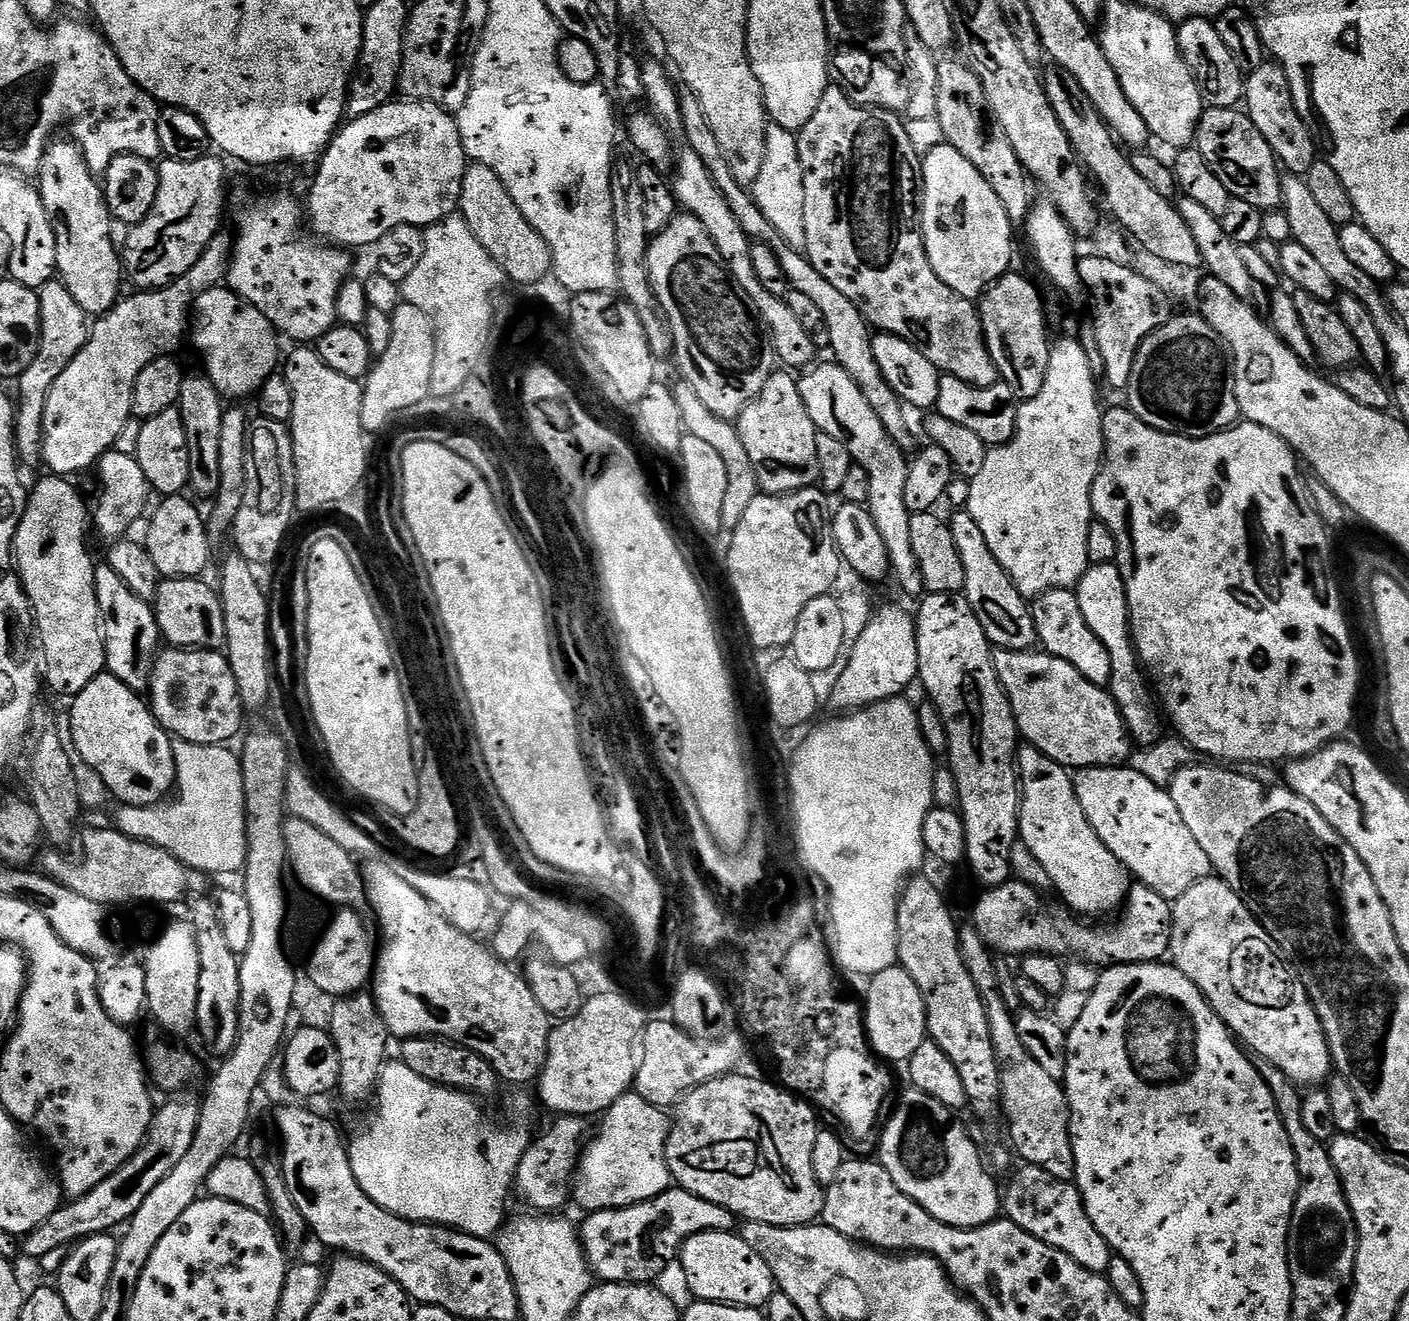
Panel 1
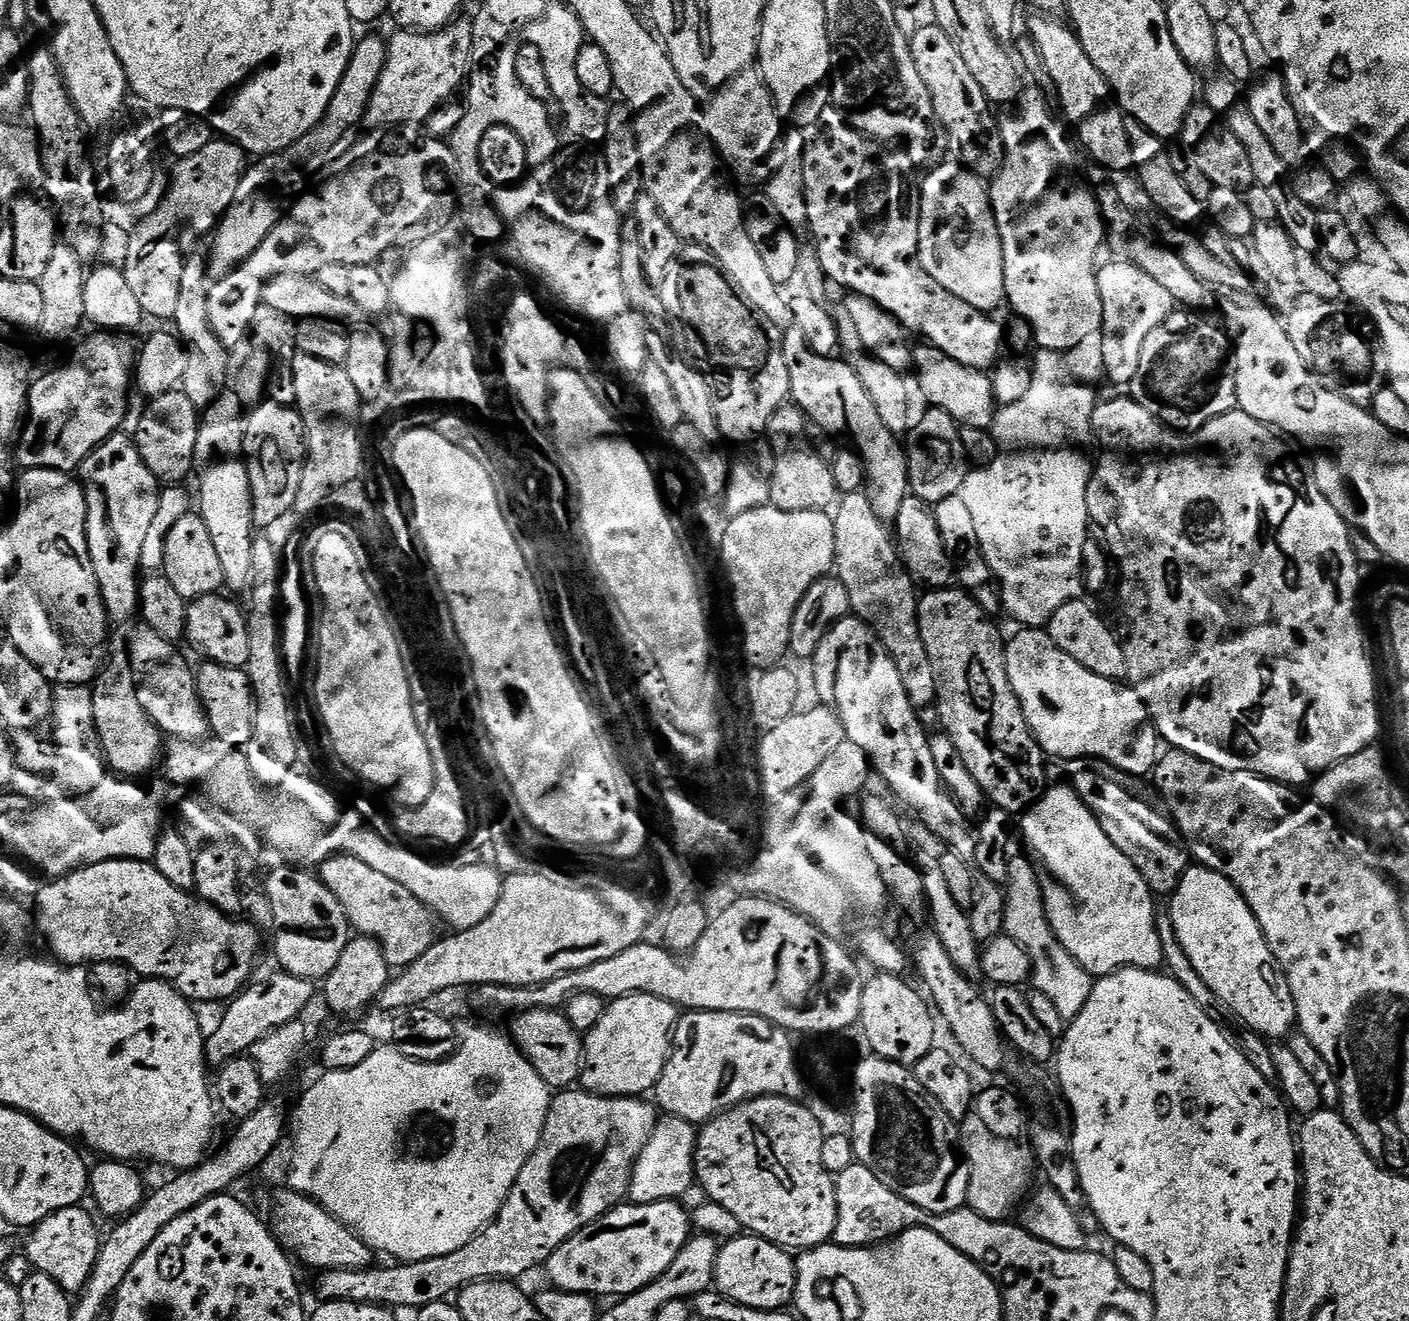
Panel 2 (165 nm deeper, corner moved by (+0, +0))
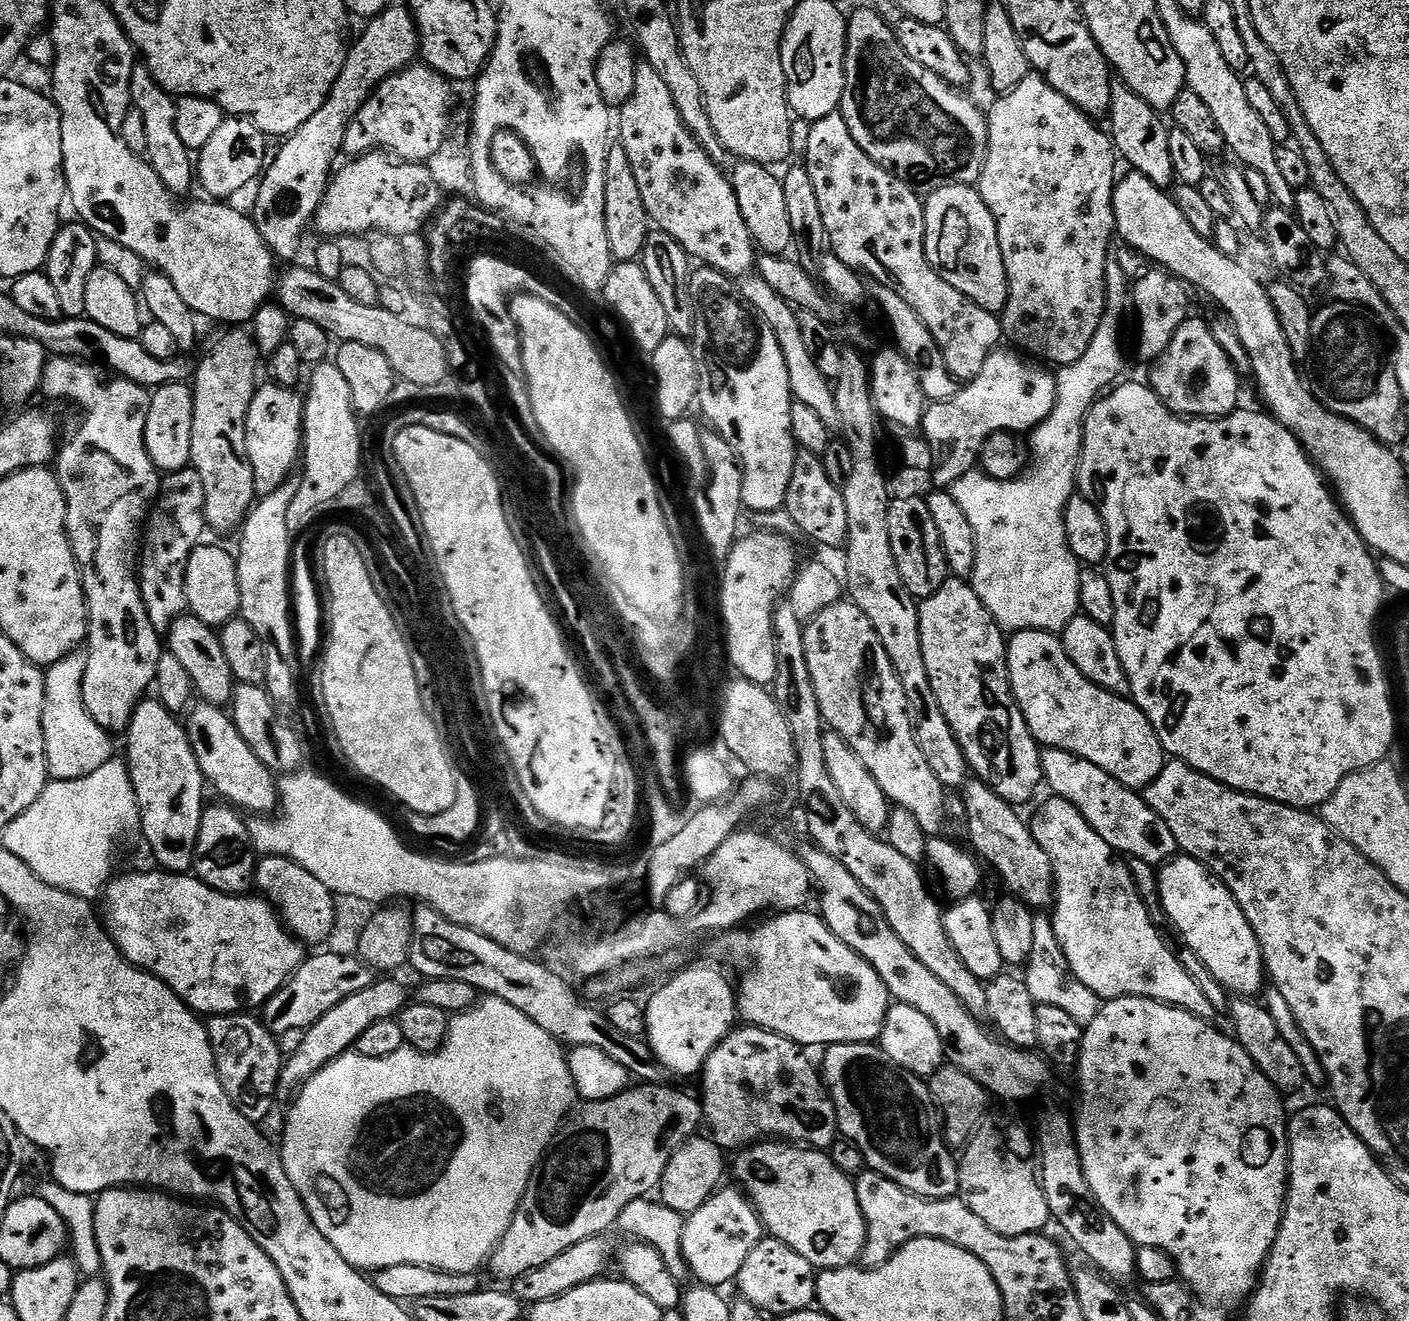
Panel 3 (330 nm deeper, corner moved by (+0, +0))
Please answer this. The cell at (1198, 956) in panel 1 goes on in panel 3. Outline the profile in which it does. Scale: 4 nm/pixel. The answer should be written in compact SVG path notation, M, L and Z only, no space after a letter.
M1183 854L1163 865L1160 878L1160 902L1168 915L1171 927L1180 931L1183 947L1188 948L1214 974L1220 983L1236 998L1256 998L1266 987L1264 955L1258 938L1234 894L1200 860Z

